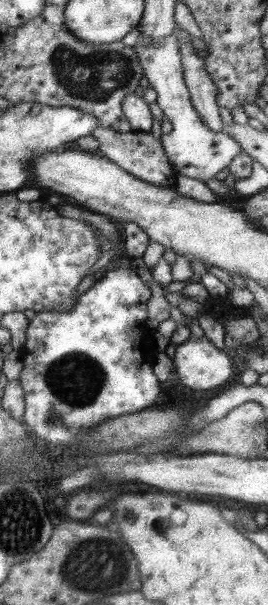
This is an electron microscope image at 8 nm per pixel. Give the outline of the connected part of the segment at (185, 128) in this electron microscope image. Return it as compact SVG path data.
M138 26L136 30L138 36L132 48L137 53L140 69L144 69L144 76L148 84L156 92L155 102L158 108L162 110L164 117L171 125L170 131L160 136L166 158L176 168L176 174L181 174L186 178L194 178L202 182L210 178L217 178L222 168L226 168L230 160L240 152L240 145L224 131L210 132L200 121L197 116L198 112L191 104L191 98L183 79L181 54L175 38L168 35L160 40L146 40L142 28Z

